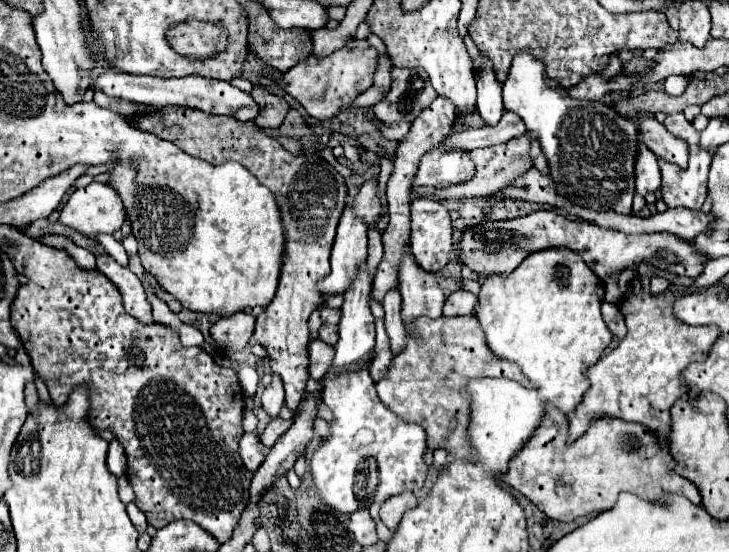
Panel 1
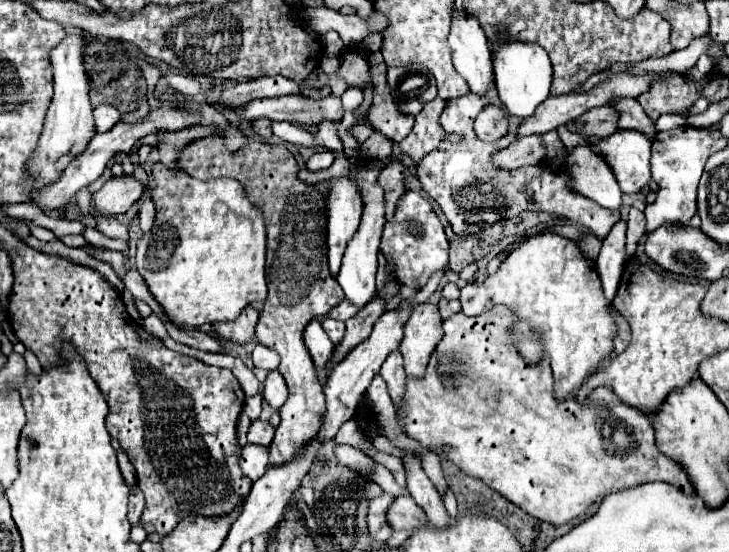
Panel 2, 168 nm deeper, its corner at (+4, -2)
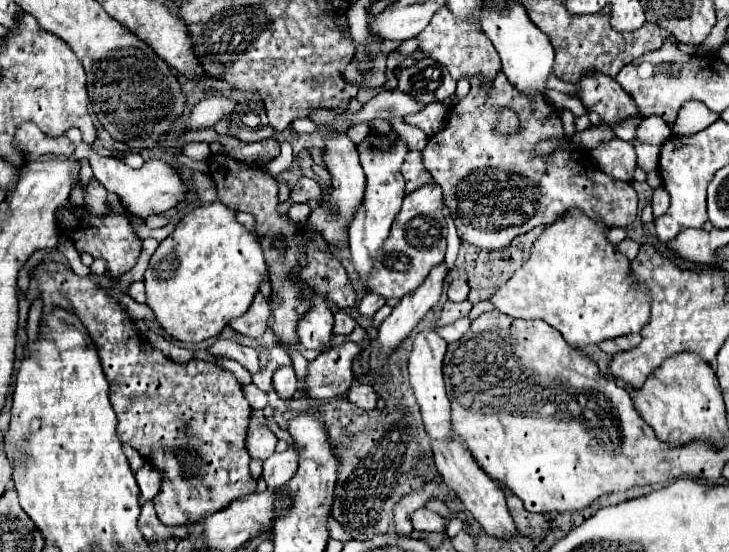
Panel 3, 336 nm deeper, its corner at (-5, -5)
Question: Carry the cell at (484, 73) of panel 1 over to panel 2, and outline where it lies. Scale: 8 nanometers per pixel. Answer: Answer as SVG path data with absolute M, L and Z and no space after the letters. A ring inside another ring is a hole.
M453 7L449 49L455 69L467 79L469 87L477 95L485 95L493 79L491 47L485 31L479 27L477 19Z

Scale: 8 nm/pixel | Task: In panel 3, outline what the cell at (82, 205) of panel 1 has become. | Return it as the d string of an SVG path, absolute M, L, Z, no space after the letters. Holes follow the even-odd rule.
M90 156L88 158L94 178L100 180L102 184L112 184L116 186L116 194L120 198L120 202L126 206L128 212L132 212L134 216L146 218L152 214L162 214L170 208L174 208L180 200L184 200L184 192L186 186L180 180L180 176L162 160L150 160L146 162L142 168L134 170L128 164L124 164L118 158L110 158L110 156Z

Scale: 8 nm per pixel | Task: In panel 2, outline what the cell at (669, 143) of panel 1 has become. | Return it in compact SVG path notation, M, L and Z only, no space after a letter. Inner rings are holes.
M615 99L611 103L617 111L619 111L619 127L621 129L635 129L635 131L641 131L649 137L655 135L655 123L647 117L647 113L643 111L643 107L639 105L637 99Z

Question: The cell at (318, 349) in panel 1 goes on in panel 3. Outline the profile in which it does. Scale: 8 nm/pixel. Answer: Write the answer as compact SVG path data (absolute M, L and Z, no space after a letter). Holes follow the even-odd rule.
M312 298L312 304L298 324L298 338L308 350L326 350L332 340L332 310L324 298Z

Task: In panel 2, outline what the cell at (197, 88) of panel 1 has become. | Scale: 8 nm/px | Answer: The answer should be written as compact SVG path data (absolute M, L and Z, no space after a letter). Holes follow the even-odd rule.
M281 95L271 99L255 99L247 107L239 109L237 115L245 121L267 117L271 121L289 121L297 125L319 127L323 121L341 121L345 111L341 105L341 97L335 95L323 99L309 99L303 95Z

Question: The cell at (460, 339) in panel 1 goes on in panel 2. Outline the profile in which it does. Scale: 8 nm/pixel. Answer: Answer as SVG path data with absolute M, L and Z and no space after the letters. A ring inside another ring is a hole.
M497 305L479 317L457 313L443 323L445 337L431 355L427 375L421 381L407 379L405 433L411 439L417 439L439 457L451 459L467 475L481 479L529 515L551 525L569 523L605 495L647 481L663 481L685 493L695 493L685 469L655 447L649 417L635 407L627 407L609 387L597 387L585 403L577 399L557 401L549 361L527 363L515 347L511 339L515 321L511 309Z

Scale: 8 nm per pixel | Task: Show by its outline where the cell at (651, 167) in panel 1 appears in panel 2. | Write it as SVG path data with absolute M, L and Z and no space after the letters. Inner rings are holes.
M617 129L611 137L593 143L591 149L607 161L623 193L637 193L651 179L651 141L635 129Z

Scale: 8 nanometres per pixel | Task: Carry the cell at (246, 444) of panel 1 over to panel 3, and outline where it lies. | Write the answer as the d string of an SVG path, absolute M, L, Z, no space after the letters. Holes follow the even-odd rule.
M286 450L286 452L274 452L262 468L262 478L266 482L266 486L270 490L282 486L284 482L288 482L292 478L292 474L296 472L296 464L298 464L298 454L294 450Z

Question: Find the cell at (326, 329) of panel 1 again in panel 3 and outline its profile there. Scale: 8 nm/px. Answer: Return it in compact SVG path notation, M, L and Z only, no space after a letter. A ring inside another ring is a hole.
M340 310L340 312L334 314L334 334L350 336L352 330L354 330L354 326L356 326L356 322L354 322L354 318L348 312Z

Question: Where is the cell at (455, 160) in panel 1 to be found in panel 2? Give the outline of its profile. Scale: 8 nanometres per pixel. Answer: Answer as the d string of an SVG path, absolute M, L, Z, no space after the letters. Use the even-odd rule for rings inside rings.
M491 83L485 97L469 93L467 97L449 99L445 111L441 113L441 127L447 133L459 133L463 135L461 143L441 141L437 149L427 153L417 163L419 181L429 197L437 201L441 211L445 213L449 225L453 227L453 233L459 237L469 237L479 231L483 231L483 225L493 225L503 219L519 217L523 211L535 211L535 213L557 213L573 223L583 225L585 229L593 231L599 239L605 239L611 227L619 221L619 211L607 211L605 207L599 207L595 201L575 193L573 181L567 171L553 169L549 163L537 163L537 165L525 165L513 171L499 169L493 165L493 155L507 145L511 145L517 139L517 127L521 125L519 117L509 117L509 133L499 139L497 143L483 143L475 131L473 121L477 113L489 103L499 103L499 95L495 89L495 83Z

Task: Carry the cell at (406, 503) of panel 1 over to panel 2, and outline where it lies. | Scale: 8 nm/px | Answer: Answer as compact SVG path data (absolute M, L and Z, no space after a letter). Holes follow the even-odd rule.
M397 497L387 513L387 521L395 531L399 529L417 529L427 525L425 511L411 497Z

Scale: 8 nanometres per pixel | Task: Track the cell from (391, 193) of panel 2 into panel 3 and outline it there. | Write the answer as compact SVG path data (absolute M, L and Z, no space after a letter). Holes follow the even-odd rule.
M408 152L406 154L406 160L402 164L402 176L406 180L406 194L410 194L412 190L418 190L420 186L432 182L432 176L422 166L420 152Z

